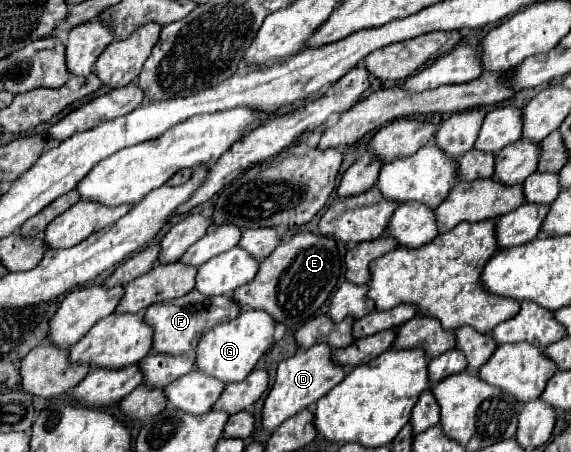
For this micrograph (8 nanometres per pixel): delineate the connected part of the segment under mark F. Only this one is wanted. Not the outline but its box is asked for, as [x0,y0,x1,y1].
[144,290,240,356]

